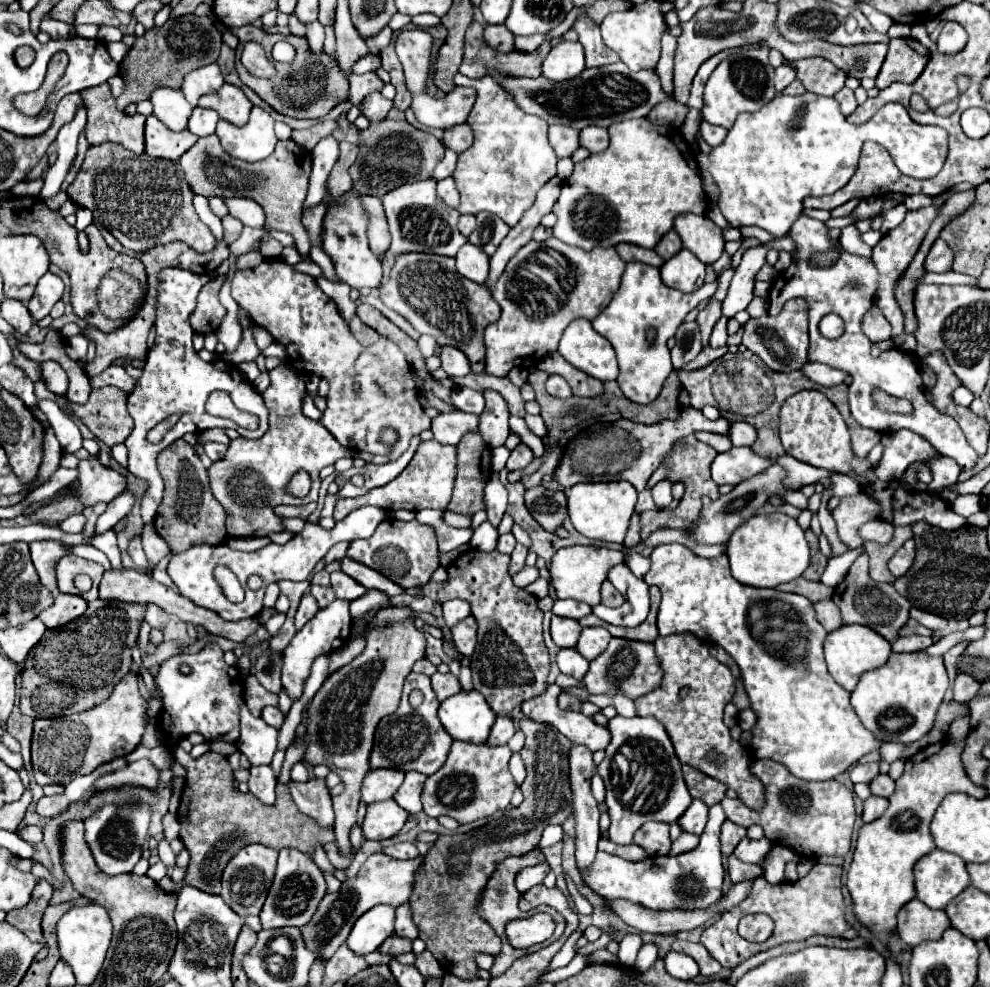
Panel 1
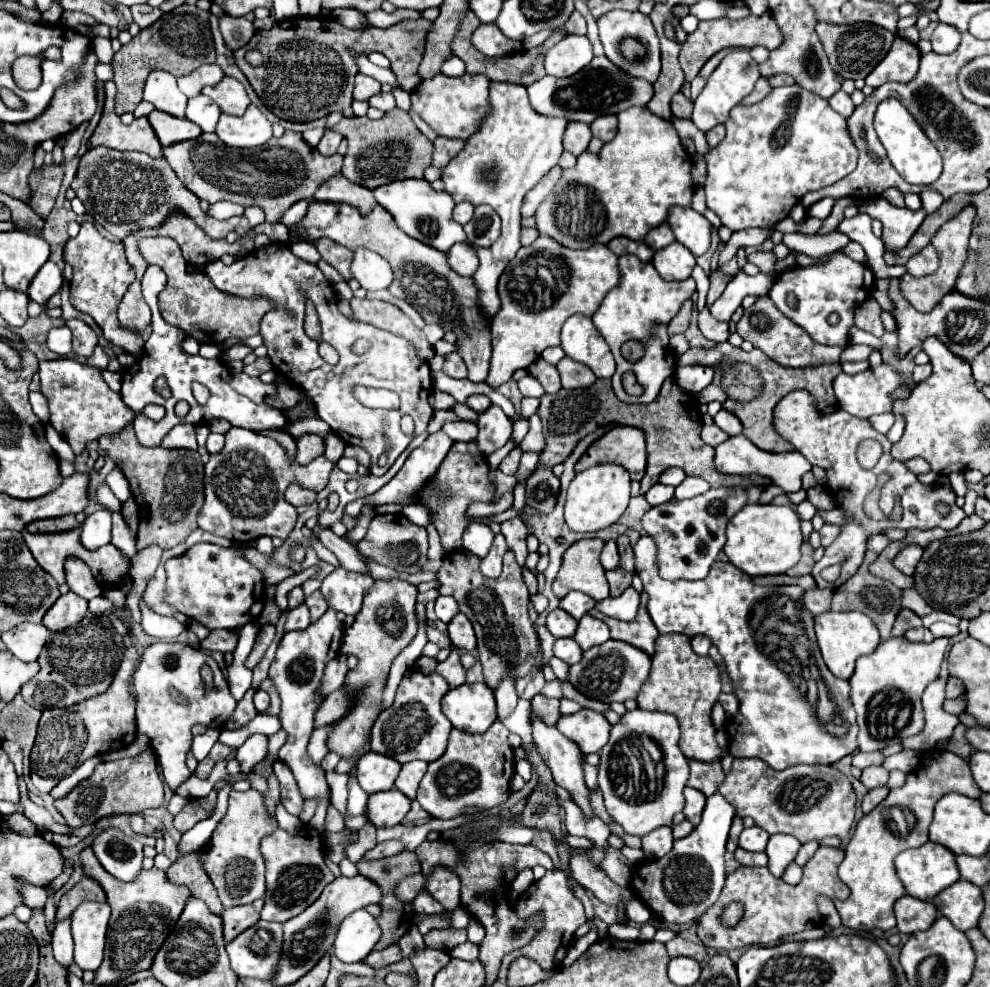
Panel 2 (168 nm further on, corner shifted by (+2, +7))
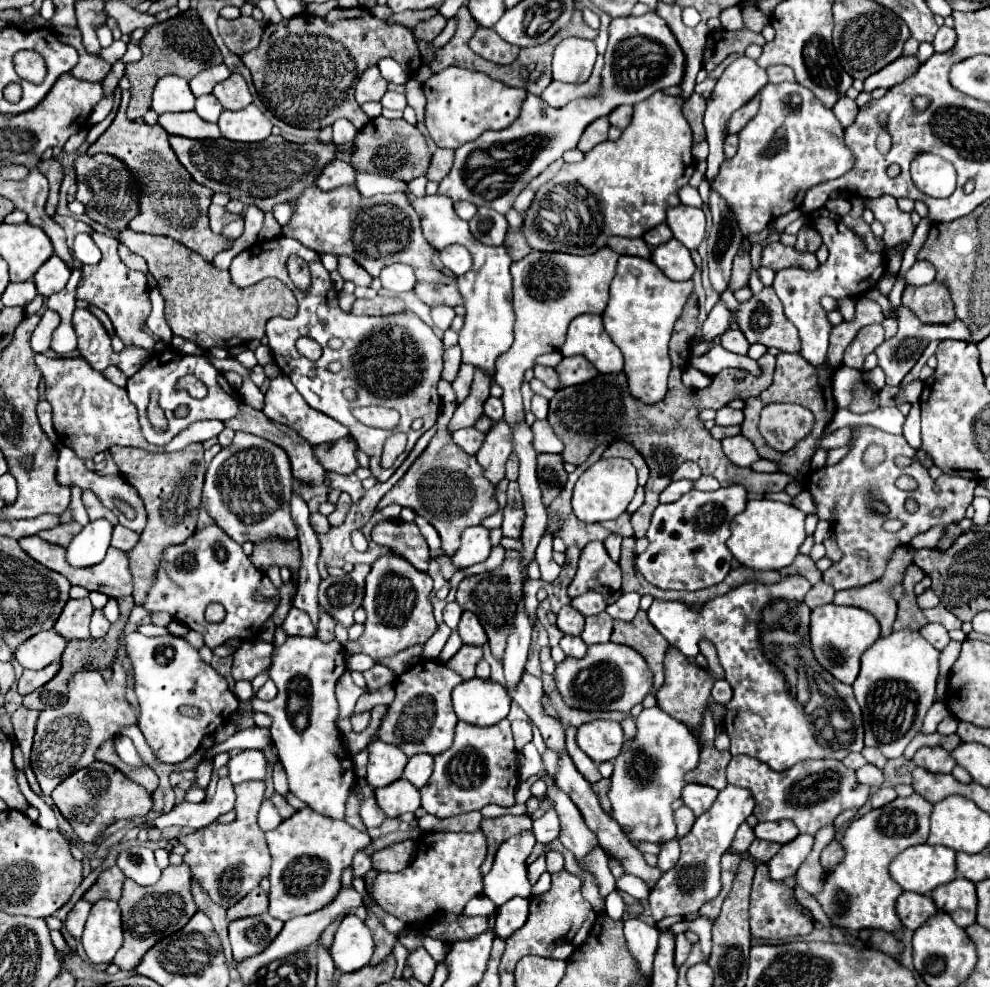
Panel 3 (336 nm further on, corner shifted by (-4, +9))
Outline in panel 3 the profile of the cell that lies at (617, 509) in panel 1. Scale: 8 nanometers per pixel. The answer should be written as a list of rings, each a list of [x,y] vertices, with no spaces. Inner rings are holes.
[[[600,459],[592,467],[588,467],[576,481],[572,495],[572,509],[576,517],[584,523],[616,519],[626,511],[628,503],[634,497],[636,487],[638,487],[636,469],[628,459]]]

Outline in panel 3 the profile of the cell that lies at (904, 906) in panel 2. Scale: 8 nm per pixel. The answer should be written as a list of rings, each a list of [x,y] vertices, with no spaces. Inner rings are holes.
[[[906,891],[898,897],[896,911],[898,911],[898,917],[902,919],[902,925],[908,927],[910,931],[916,931],[930,917],[938,913],[932,897],[920,895],[920,893],[906,893]]]

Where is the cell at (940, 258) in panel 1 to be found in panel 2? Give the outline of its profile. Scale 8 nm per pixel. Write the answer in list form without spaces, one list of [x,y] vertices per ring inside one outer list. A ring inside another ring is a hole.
[[[932,245],[924,247],[922,253],[914,255],[906,265],[906,271],[912,275],[912,277],[924,277],[924,275],[930,275],[938,269],[938,253]]]

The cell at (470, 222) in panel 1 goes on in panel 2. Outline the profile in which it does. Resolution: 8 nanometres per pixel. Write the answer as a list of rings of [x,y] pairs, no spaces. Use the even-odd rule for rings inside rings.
[[[456,203],[454,207],[454,221],[458,221],[460,225],[466,225],[472,219],[474,213],[474,205],[470,203]]]

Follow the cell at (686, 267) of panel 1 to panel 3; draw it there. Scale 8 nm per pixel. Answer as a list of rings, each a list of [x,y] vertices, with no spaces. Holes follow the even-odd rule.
[[[676,239],[652,249],[652,261],[662,269],[662,273],[674,281],[688,281],[696,265],[690,257],[690,251]]]

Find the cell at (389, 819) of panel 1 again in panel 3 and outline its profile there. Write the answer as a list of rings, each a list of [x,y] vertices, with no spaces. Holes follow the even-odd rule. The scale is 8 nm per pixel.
[[[398,779],[396,783],[376,789],[376,803],[386,813],[386,817],[400,817],[404,813],[414,813],[420,807],[420,791],[412,787],[406,779]]]

